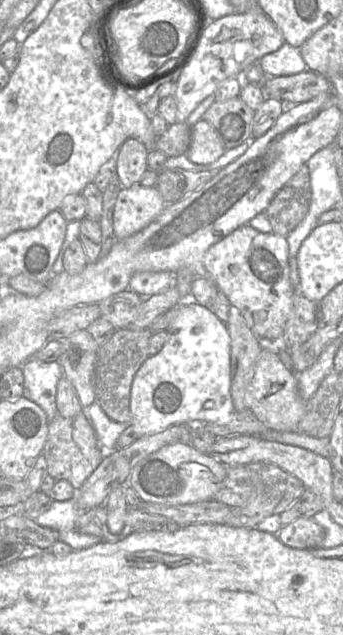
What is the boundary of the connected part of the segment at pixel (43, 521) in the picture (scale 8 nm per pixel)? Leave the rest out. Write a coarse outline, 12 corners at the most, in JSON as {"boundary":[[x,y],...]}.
{"boundary":[[53,500],[33,520],[56,530],[74,551],[101,541],[75,529],[84,513],[75,500]]}

